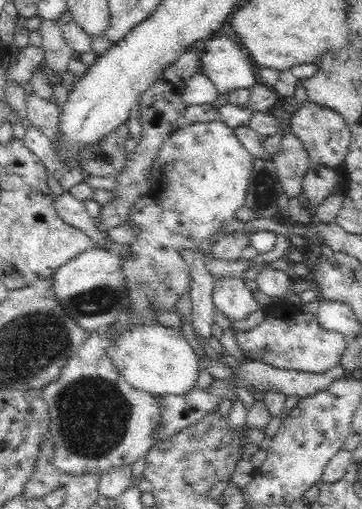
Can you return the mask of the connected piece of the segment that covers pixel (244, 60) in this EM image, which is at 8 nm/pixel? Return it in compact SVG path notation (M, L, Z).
M226 36L210 37L203 42L205 51L201 71L211 79L219 93L250 89L258 84L258 71L241 43Z

